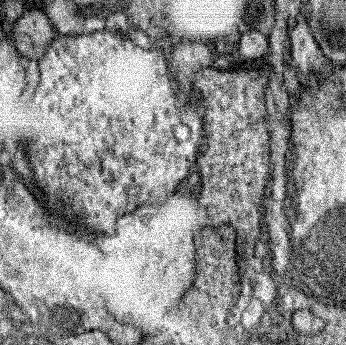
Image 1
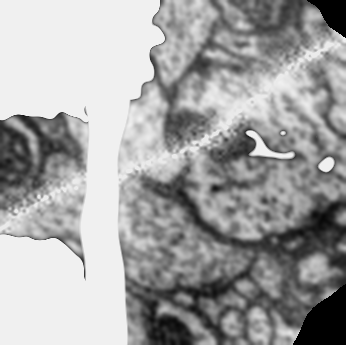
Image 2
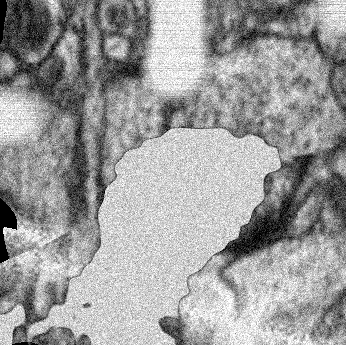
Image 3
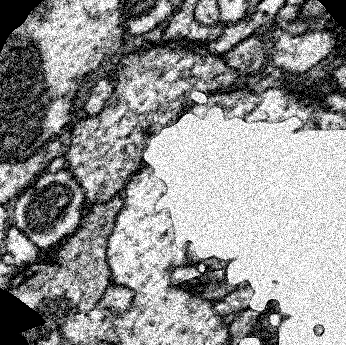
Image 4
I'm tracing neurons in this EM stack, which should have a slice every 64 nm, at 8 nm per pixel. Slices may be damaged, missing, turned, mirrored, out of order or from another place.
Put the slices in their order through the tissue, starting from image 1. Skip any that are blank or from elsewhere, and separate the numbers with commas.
1, 3, 4, 2

